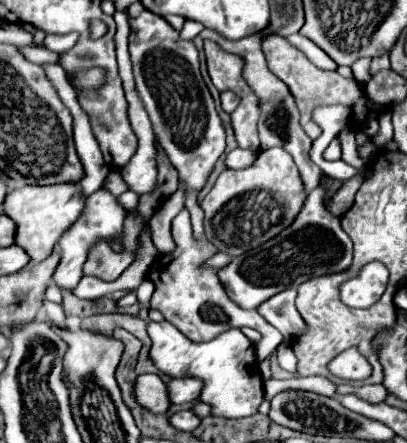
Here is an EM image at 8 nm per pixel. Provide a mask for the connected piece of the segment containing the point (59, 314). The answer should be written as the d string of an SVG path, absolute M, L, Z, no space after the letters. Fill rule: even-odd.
M43 300L43 314L45 314L51 322L55 322L59 328L65 328L65 314L63 314L61 304Z

